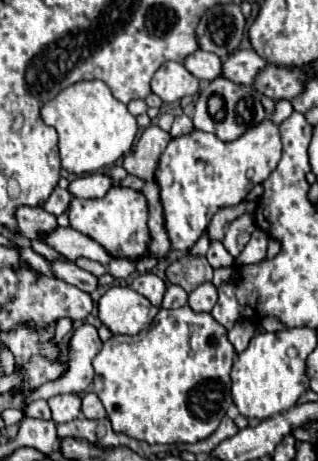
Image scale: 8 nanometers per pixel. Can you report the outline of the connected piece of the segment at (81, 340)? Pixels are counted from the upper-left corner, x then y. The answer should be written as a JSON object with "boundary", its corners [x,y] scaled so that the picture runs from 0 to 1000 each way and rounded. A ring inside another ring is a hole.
{"boundary":[[[261,703],[236,716],[223,742],[217,742],[217,772],[211,772],[211,807],[173,829],[135,833],[123,846],[97,850],[79,863],[79,881],[91,881],[110,868],[154,868],[173,855],[204,850],[267,850],[274,837],[292,829],[292,777],[318,759],[318,738],[305,729],[305,716],[286,703]]]}

